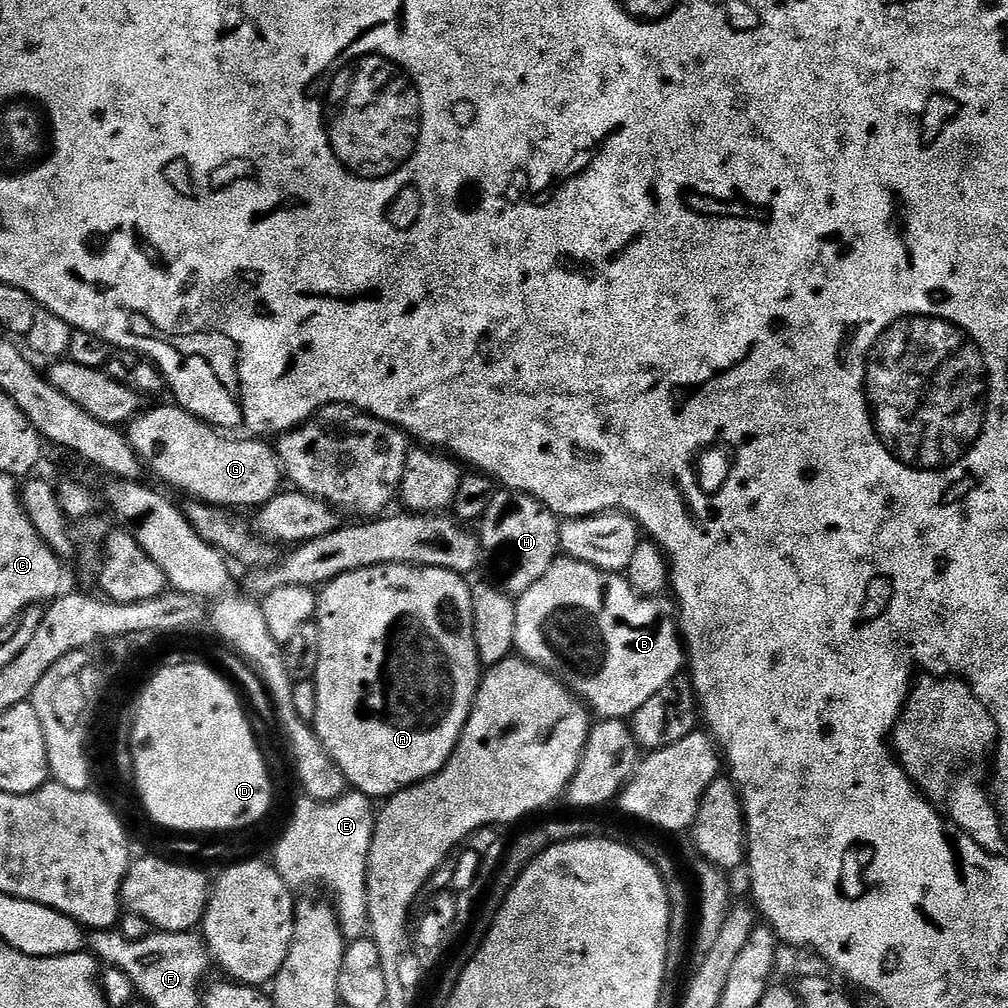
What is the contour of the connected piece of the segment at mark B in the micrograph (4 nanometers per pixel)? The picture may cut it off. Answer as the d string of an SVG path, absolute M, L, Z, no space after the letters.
M561 555L550 566L550 570L546 570L546 574L542 574L542 578L538 578L538 582L534 582L534 586L530 586L530 590L526 590L516 600L516 646L515 651L519 653L523 659L530 664L539 664L540 667L548 669L553 674L560 674L564 664L577 664L582 671L588 676L576 676L570 680L571 691L575 692L589 709L597 717L605 720L624 720L631 718L649 698L654 698L654 694L658 694L658 690L662 690L662 686L666 686L676 676L681 675L682 669L686 664L686 648L682 643L681 633L678 631L678 620L674 615L674 604L671 599L664 600L663 595L641 595L632 588L626 575L618 572L603 572L600 568L582 562L581 560L573 560L572 557Z

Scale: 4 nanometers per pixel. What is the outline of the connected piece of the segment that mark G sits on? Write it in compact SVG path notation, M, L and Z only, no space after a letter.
M171 406L172 408L152 408L140 413L131 424L127 425L126 435L128 441L131 442L133 450L139 455L140 459L149 473L153 472L160 480L165 480L172 488L177 488L180 492L185 492L188 498L201 504L214 504L217 508L225 510L240 510L236 508L253 508L253 510L259 509L268 500L273 500L276 497L276 493L281 491L282 488L282 465L280 463L279 456L276 455L276 449L271 443L265 442L260 438L244 438L248 440L227 440L225 433L219 428L213 428L211 424L205 422L205 420L199 420L194 414L187 412L185 408L179 406Z

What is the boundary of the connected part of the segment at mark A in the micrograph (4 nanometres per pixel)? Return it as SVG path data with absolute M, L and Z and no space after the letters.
M379 564L376 568L347 572L323 585L318 596L315 619L315 623L320 625L320 653L314 677L317 690L314 731L324 749L328 751L328 757L342 770L345 781L355 791L373 798L391 798L397 792L403 792L404 789L435 776L447 764L456 743L460 741L482 679L482 665L474 642L472 588L464 580L467 579L461 573L445 568L418 568L414 564Z

